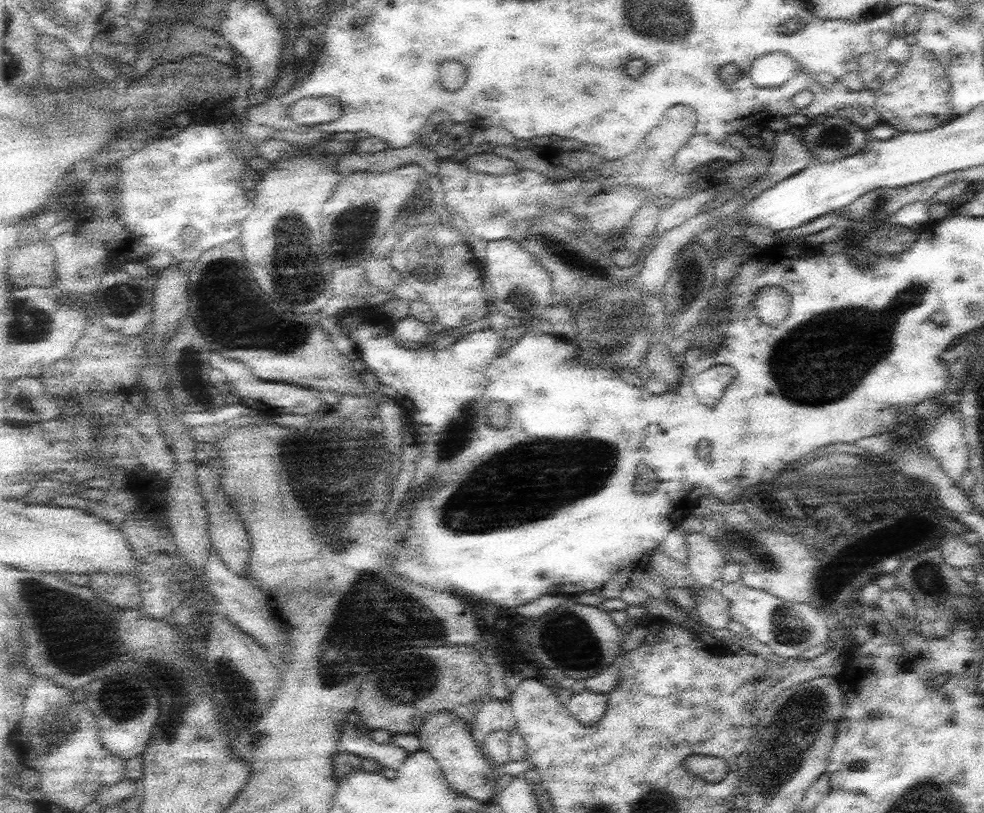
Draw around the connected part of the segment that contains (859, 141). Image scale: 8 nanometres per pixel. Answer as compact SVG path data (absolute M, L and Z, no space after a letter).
M836 112L832 117L814 120L803 136L807 151L820 164L842 160L860 152L868 140L868 128L852 123Z

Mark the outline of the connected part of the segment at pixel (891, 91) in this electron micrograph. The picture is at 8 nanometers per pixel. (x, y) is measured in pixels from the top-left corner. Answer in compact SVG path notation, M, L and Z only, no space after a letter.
M915 43L911 46L908 60L900 67L896 76L886 84L876 85L875 110L880 114L881 123L889 124L897 132L926 132L948 124L953 119L951 113L951 80L942 63L924 47Z

